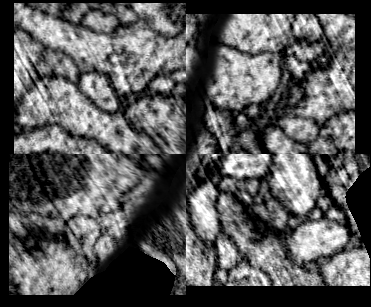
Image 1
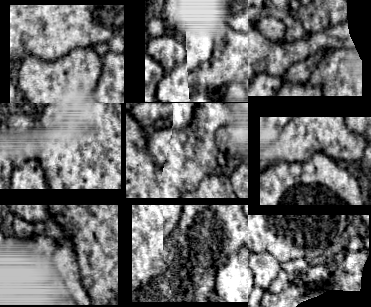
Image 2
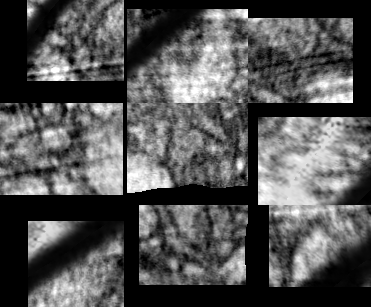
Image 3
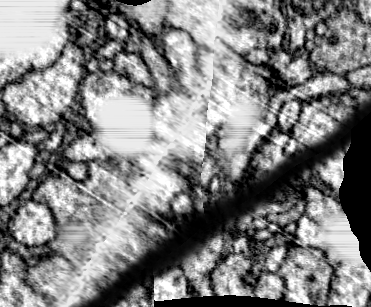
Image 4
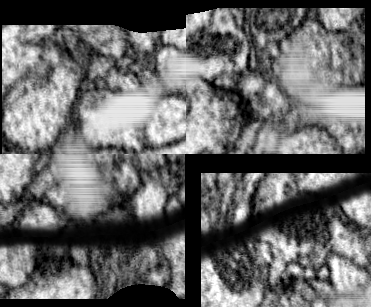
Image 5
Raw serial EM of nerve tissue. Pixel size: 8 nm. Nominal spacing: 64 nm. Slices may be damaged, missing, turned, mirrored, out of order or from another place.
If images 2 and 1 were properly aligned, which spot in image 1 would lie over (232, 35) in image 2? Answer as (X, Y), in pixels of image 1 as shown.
(176, 38)

